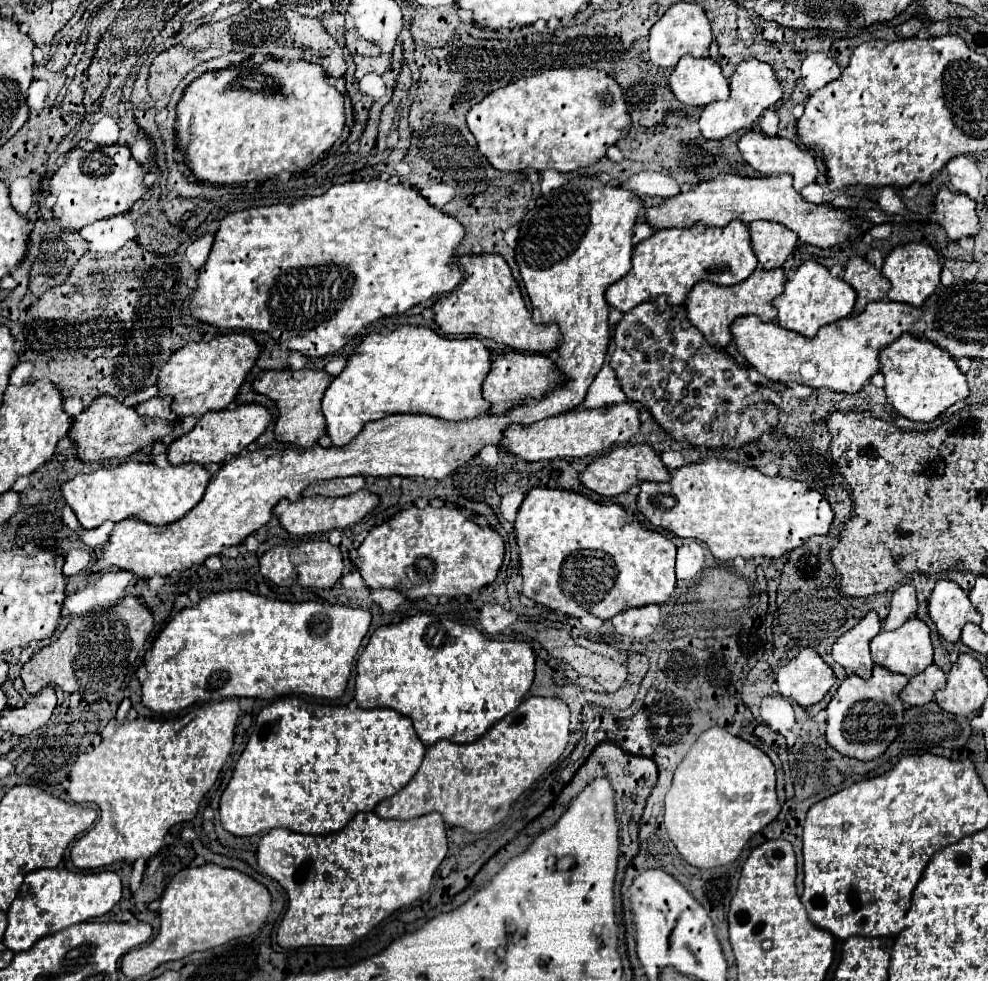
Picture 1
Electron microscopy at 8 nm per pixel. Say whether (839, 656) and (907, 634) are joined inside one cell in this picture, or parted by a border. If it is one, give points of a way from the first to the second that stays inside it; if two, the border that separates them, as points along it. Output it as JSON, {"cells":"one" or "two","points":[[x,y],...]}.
{"cells":"two","points":[[874,665],[870,653],[870,643],[871,640],[875,636],[877,636],[877,634],[879,634],[880,631],[882,631]]}

